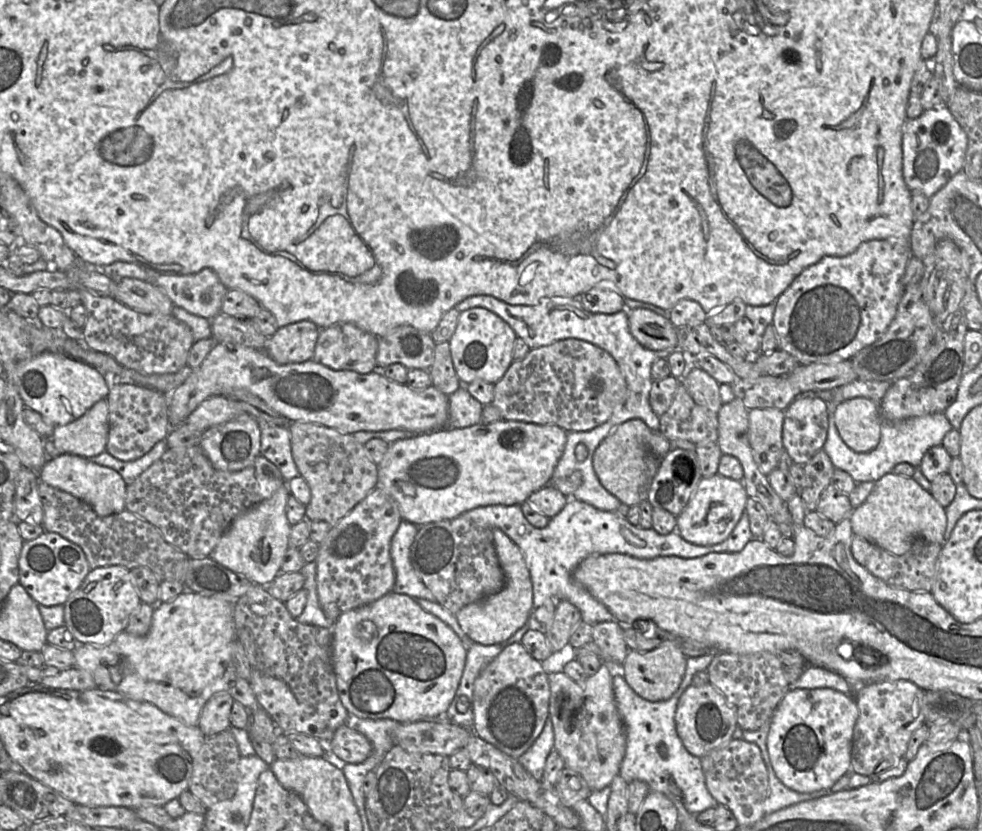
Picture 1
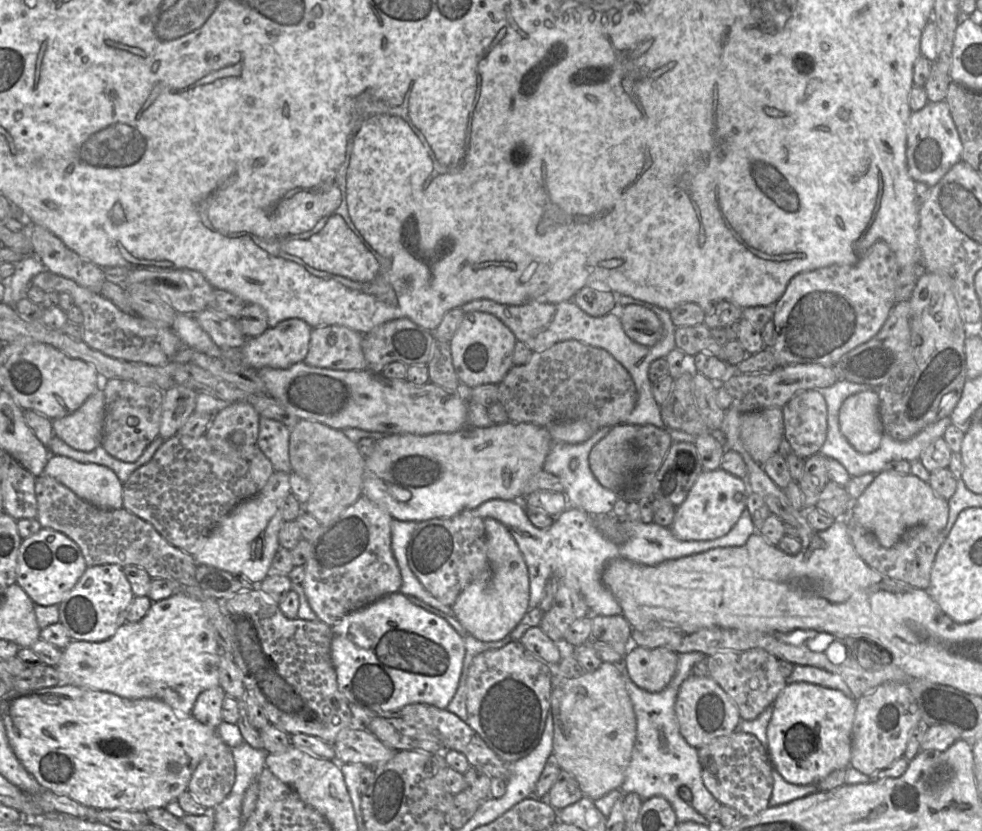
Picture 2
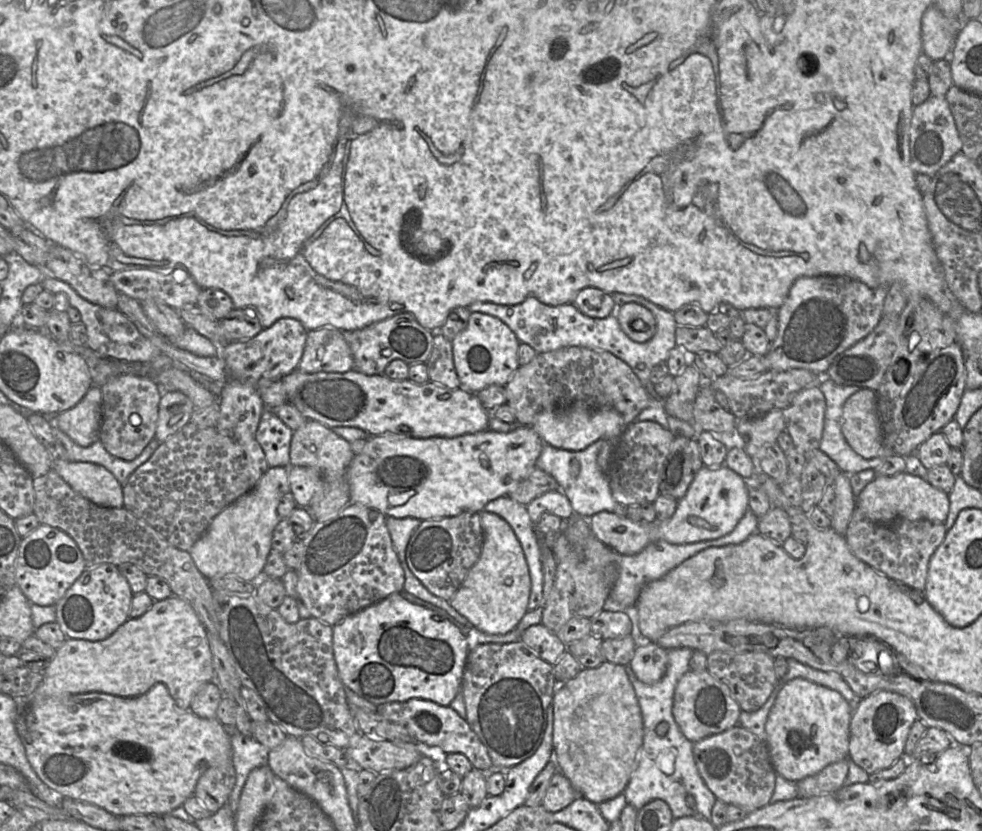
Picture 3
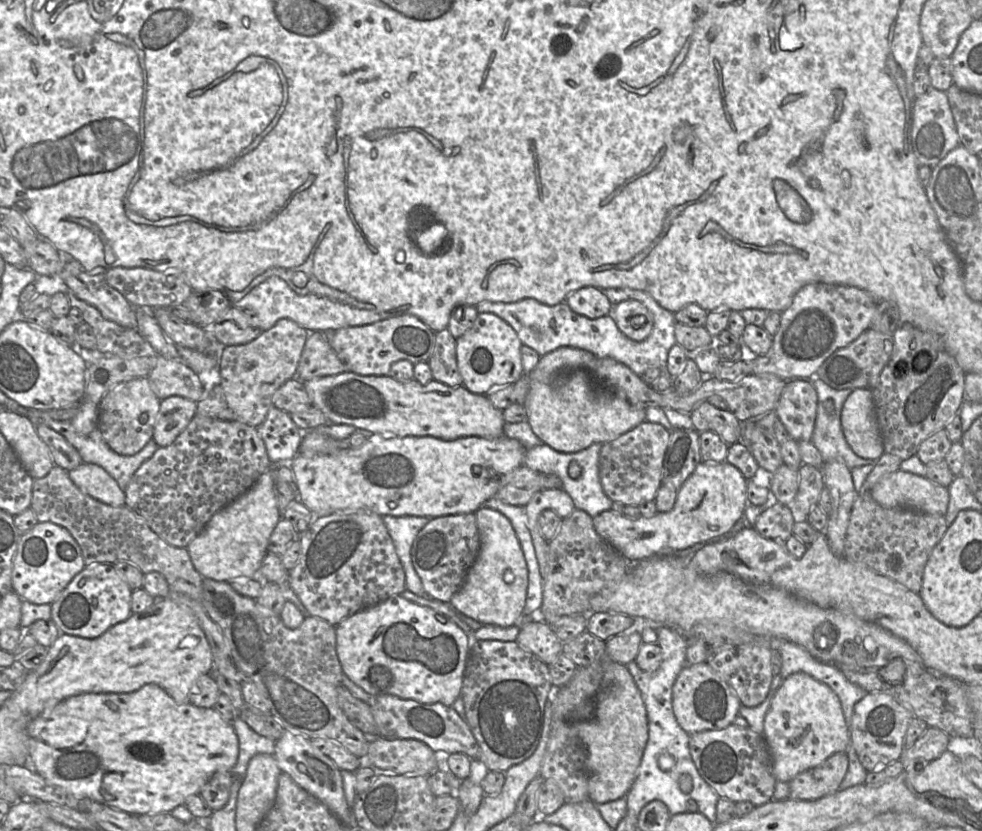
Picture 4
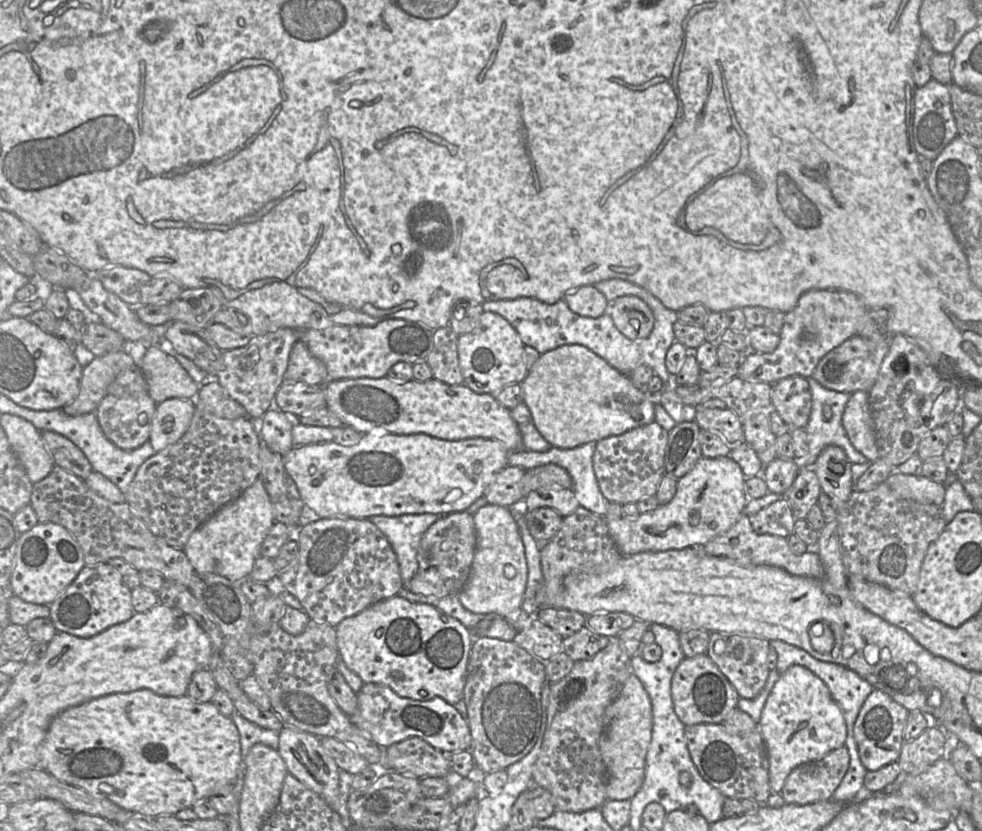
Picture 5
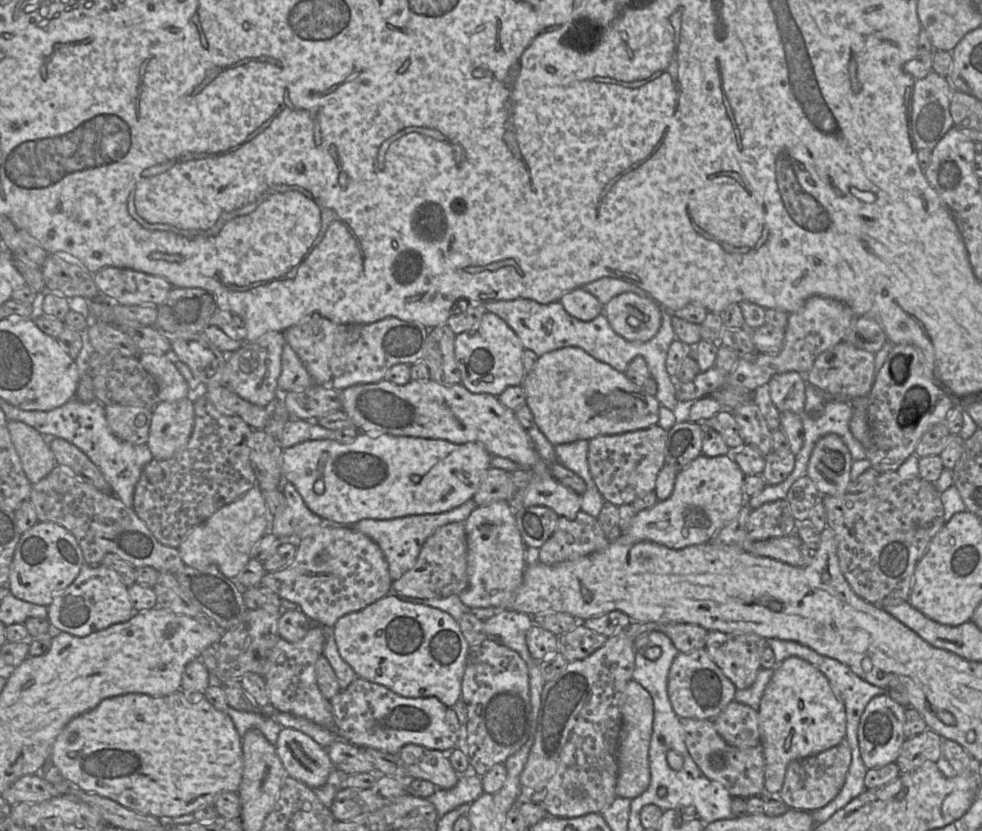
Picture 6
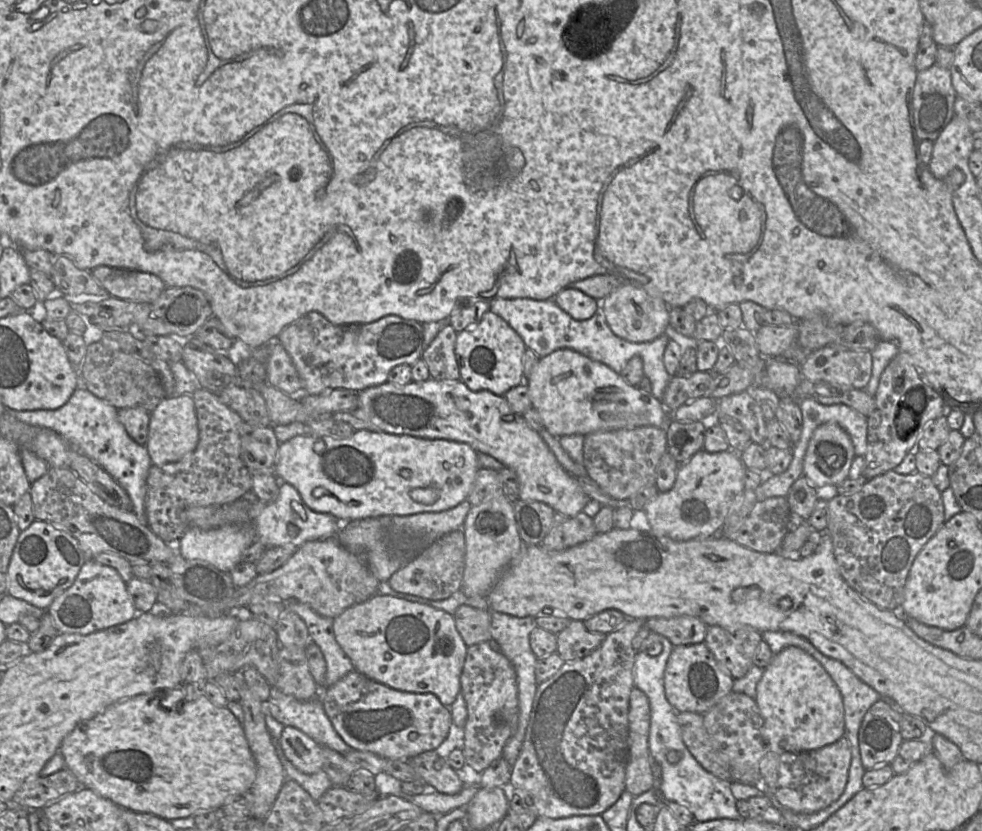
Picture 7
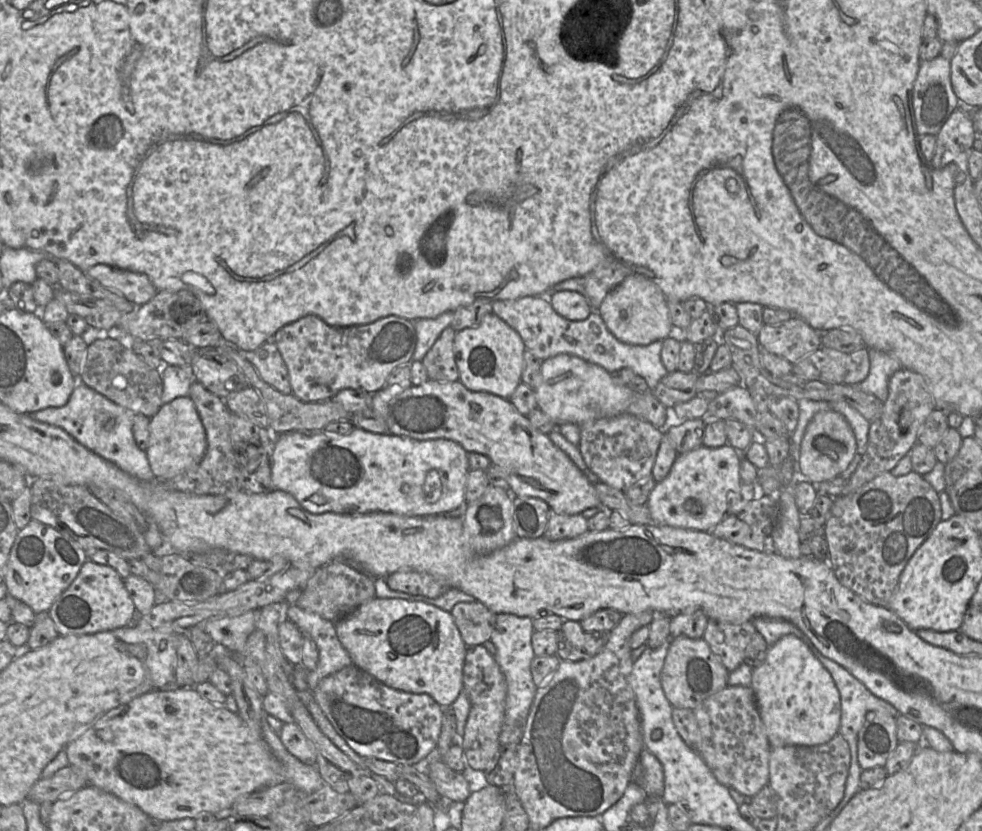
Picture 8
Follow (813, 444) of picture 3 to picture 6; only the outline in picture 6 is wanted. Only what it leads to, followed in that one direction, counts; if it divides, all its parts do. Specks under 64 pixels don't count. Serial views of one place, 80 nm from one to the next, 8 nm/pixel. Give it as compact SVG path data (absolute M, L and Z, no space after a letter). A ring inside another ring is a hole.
M795 371L774 375L768 382L772 403L781 412L790 411L797 415L804 412L806 379Z

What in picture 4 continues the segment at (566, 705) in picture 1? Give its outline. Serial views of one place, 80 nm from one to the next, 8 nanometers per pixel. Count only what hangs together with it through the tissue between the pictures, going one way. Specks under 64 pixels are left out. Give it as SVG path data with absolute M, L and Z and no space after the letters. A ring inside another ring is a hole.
M606 665L593 716L573 726L586 748L589 800L599 805L626 796L635 781L649 735L646 707L626 665Z

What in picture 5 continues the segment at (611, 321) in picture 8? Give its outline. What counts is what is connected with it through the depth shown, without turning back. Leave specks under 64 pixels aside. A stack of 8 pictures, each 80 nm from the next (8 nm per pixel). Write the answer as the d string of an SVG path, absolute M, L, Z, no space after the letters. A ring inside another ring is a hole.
M626 295L615 299L610 303L607 313L616 328L631 340L646 338L653 329L653 311L637 296Z

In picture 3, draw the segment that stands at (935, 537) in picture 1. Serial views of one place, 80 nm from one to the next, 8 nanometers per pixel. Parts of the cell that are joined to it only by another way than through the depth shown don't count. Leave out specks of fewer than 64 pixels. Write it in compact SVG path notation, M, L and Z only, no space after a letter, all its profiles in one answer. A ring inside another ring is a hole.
M905 471L892 476L876 476L856 496L856 507L875 523L889 523L896 518L927 519L944 522L949 511L949 496L926 479Z

